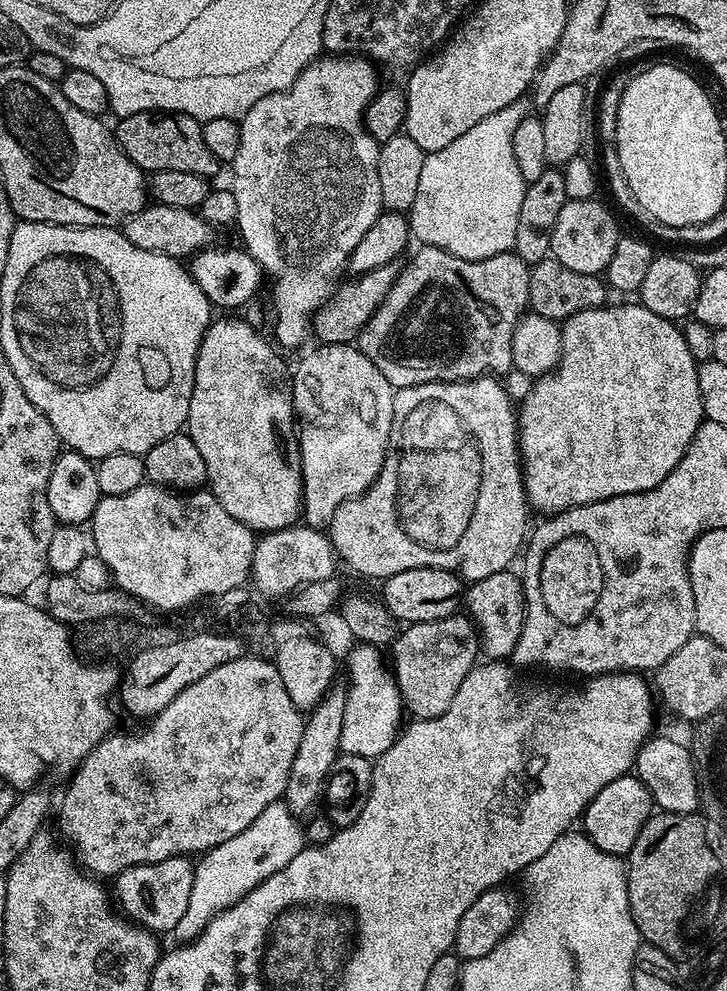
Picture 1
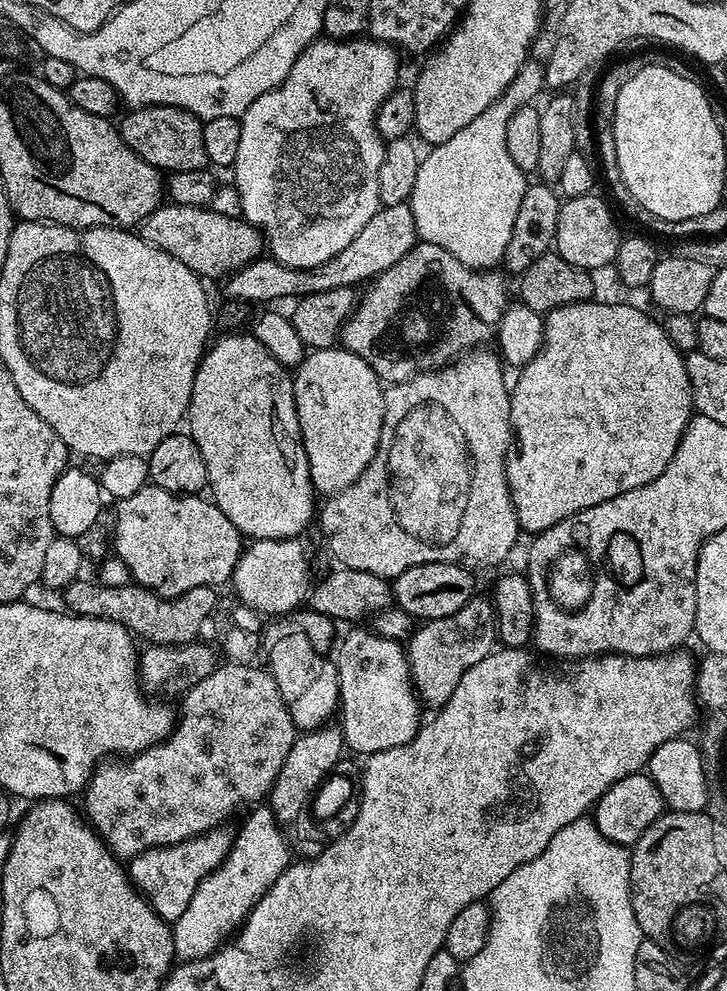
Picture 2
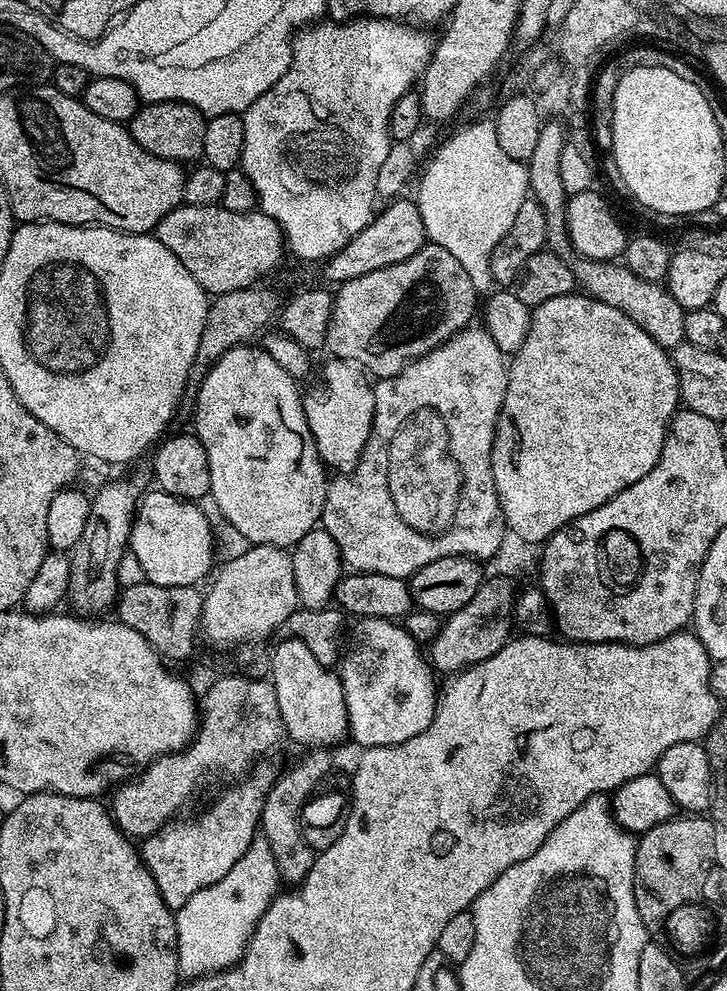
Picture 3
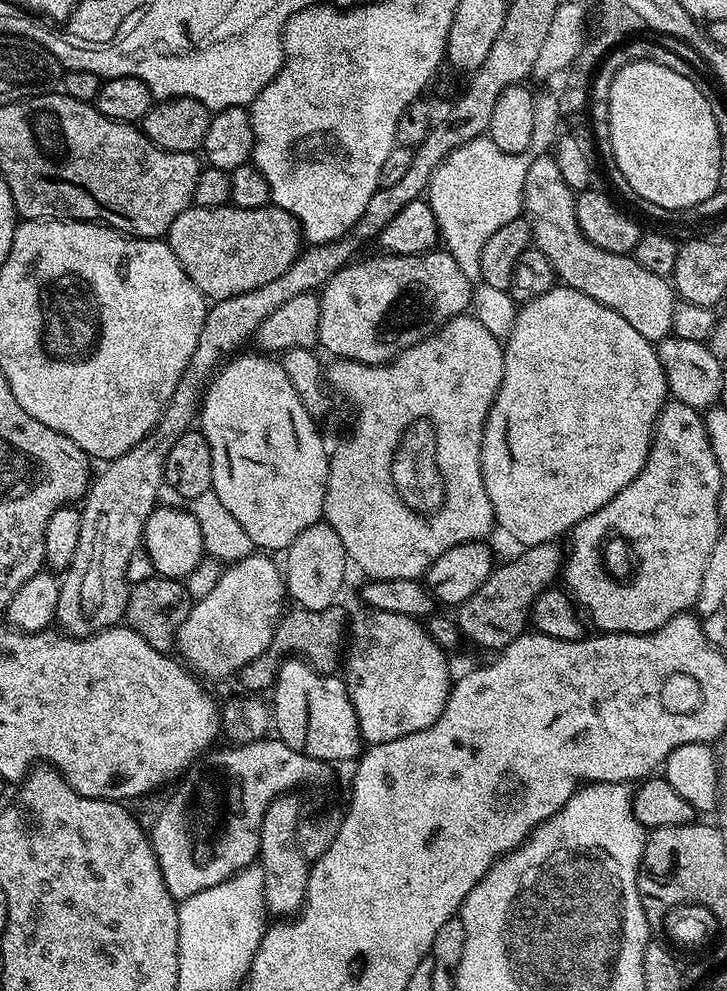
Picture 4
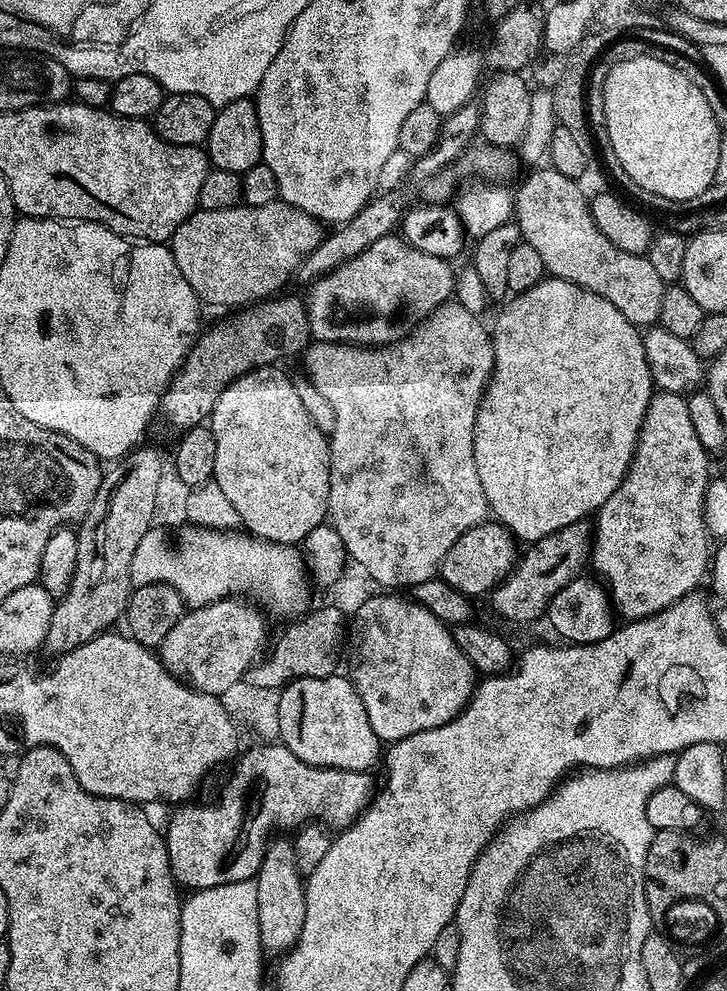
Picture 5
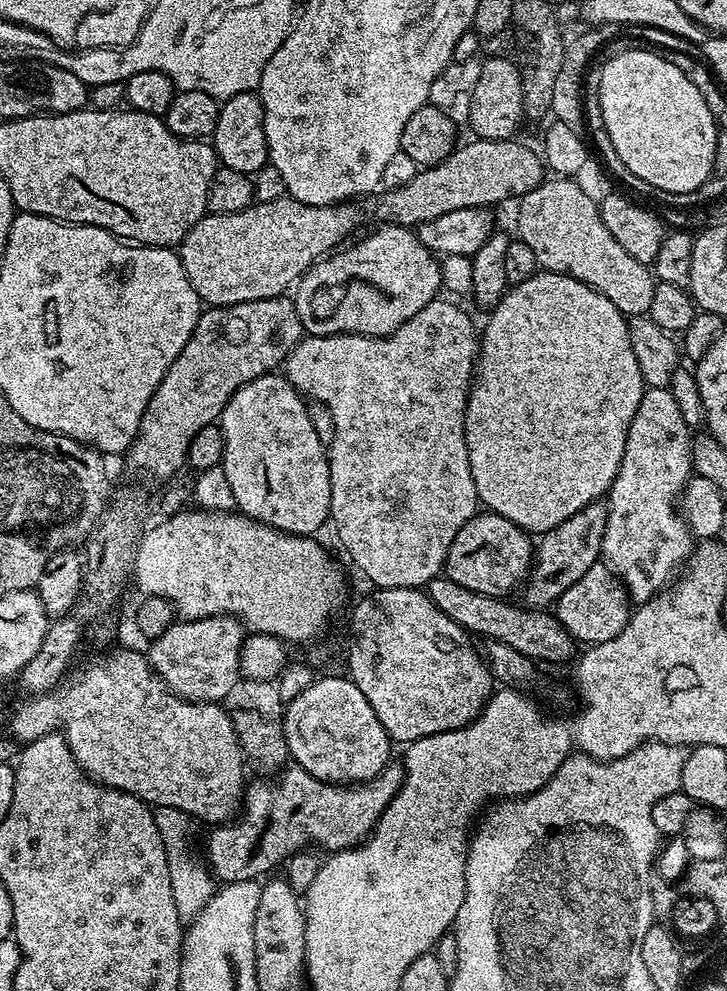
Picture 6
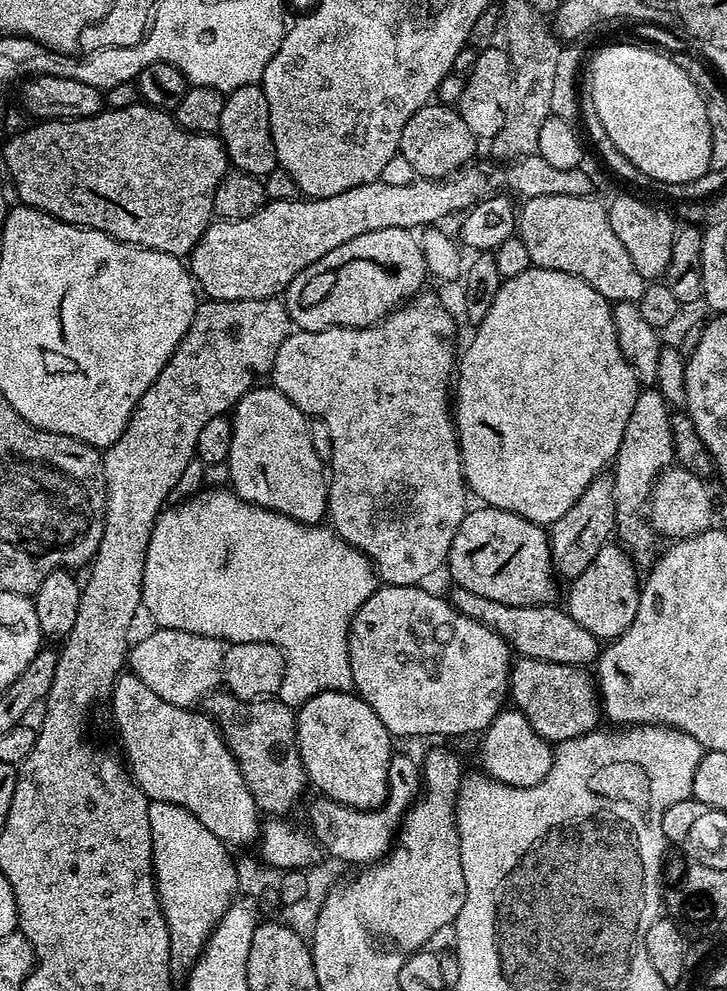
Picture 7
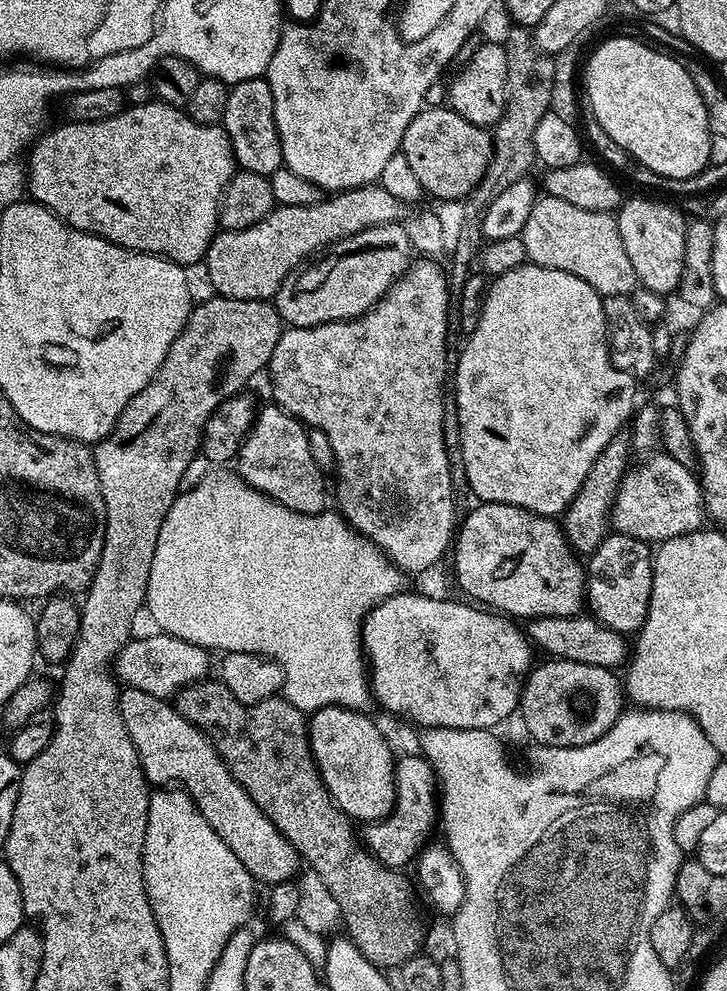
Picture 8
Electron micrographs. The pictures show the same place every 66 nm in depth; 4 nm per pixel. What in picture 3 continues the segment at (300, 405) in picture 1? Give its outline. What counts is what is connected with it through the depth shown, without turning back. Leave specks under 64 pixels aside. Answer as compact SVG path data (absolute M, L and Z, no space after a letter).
M335 358L329 361L324 368L324 389L303 395L304 413L321 460L331 469L348 472L369 440L373 422L373 387L369 377L356 365Z

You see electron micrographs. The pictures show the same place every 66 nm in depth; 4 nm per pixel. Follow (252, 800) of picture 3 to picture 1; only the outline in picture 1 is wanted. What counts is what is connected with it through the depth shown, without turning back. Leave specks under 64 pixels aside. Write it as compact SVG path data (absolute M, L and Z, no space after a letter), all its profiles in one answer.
M175 856L162 862L139 864L122 870L114 878L114 900L119 911L133 924L147 928L153 934L175 933L178 921L186 910L186 902L190 902L193 867L193 861L189 857Z

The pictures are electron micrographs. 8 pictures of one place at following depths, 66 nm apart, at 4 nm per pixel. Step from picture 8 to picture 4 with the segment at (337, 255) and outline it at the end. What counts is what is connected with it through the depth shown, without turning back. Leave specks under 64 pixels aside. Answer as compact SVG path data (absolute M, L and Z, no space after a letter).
M447 250L421 252L419 256L379 254L369 260L363 258L346 265L319 293L318 344L329 352L329 357L353 360L363 364L389 364L410 346L434 335L447 320L463 316L472 303L473 281L462 274Z

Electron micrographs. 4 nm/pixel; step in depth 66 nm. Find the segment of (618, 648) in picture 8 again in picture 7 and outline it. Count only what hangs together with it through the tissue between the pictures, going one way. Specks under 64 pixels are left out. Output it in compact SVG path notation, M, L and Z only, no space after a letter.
M453 587L451 591L450 602L457 610L466 614L466 618L474 618L482 622L482 626L494 630L494 634L507 640L509 649L520 656L559 664L592 666L602 651L601 641L590 634L590 630L582 630L582 626L578 626L578 622L574 622L574 618L570 618L563 607L556 608L555 603L506 606L502 602L493 602L491 598L470 594L470 590Z

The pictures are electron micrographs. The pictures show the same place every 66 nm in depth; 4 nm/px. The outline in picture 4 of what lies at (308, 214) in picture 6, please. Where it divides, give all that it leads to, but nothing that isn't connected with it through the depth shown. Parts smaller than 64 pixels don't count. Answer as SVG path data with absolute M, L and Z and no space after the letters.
M193 206L174 218L166 242L190 282L212 302L234 298L246 294L246 290L258 290L258 286L274 282L274 278L290 270L302 251L300 223L275 206L258 210Z

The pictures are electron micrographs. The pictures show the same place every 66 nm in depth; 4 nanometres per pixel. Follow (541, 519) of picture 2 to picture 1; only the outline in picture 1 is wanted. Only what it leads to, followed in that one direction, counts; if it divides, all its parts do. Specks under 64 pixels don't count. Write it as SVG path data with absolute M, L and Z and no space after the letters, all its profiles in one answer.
M616 304L602 308L591 308L574 314L563 321L561 332L560 360L552 371L545 373L535 381L536 384L518 404L518 451L522 461L524 493L528 496L529 505L540 514L565 512L567 508L577 508L583 504L593 504L606 498L614 498L622 494L634 494L642 490L650 490L682 462L682 454L690 446L698 426L706 417L702 406L702 394L698 390L698 361L690 354L690 346L686 346L683 331L673 321L654 314L654 310L646 310L643 304Z

